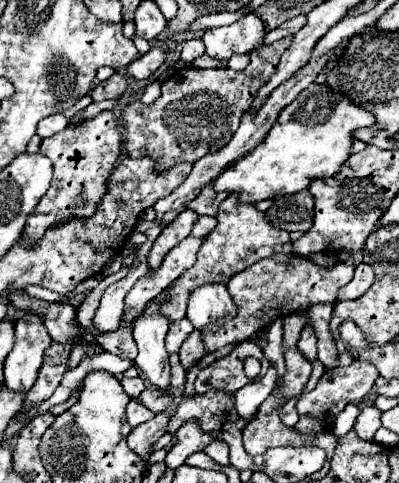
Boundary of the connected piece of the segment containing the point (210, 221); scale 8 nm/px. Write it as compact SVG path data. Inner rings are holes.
M198 216L192 234L204 238L204 236L208 236L214 230L214 226L216 226L216 218L212 218L212 216Z

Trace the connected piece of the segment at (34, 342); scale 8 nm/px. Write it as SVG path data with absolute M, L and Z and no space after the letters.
M38 314L16 320L16 344L4 362L4 384L10 390L30 390L52 338Z

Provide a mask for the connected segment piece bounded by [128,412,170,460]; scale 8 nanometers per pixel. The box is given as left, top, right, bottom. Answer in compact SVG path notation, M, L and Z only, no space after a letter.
M166 412L156 414L152 420L136 426L130 434L128 434L128 446L142 456L142 460L146 460L152 452L152 444L166 432L170 416Z

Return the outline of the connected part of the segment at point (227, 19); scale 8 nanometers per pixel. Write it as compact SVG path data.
M244 4L242 8L238 8L236 12L220 12L220 14L208 14L208 16L202 16L200 20L196 20L190 30L208 30L208 26L228 26L240 18L244 18L248 14L248 6L250 4Z

